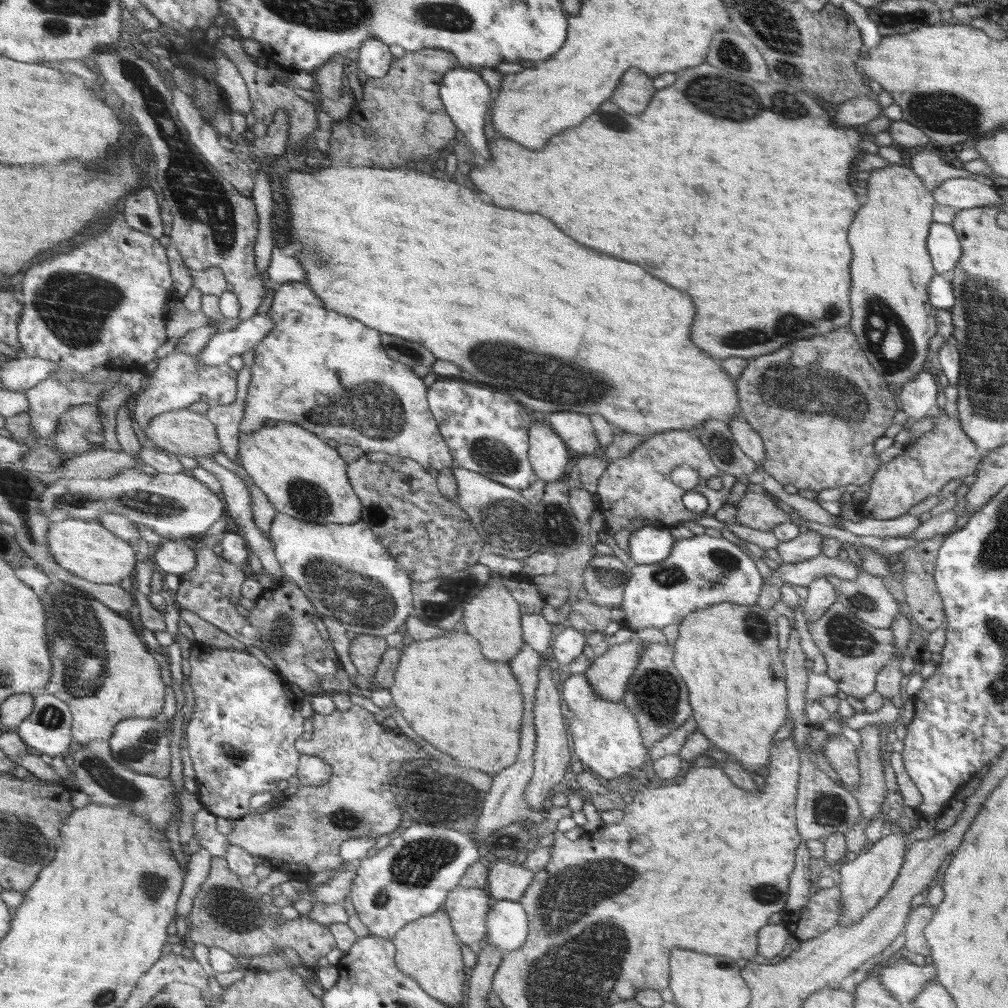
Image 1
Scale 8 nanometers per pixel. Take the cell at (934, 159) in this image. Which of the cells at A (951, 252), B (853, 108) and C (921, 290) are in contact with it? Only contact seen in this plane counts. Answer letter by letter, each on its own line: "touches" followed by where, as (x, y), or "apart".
A: apart
B: apart
C: touches (915, 171)

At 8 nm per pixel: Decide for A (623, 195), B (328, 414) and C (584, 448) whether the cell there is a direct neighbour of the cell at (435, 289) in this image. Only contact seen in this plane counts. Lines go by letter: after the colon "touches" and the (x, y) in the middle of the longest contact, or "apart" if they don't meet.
A: touches (598, 251)
B: touches (340, 312)
C: touches (568, 411)

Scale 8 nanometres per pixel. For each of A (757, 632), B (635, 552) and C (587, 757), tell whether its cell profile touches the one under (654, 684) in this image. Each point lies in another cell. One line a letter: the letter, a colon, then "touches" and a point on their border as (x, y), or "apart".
A: touches (674, 663)
B: apart
C: touches (636, 722)

